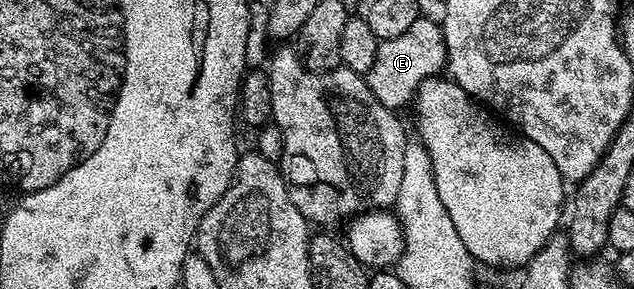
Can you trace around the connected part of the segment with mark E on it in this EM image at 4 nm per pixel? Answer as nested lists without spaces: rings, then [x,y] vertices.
[[[421,18],[406,30],[398,38],[381,40],[378,46],[378,54],[374,58],[374,66],[366,73],[368,89],[374,94],[382,106],[393,110],[401,110],[413,103],[416,99],[416,91],[422,86],[422,82],[430,76],[441,75],[448,63],[446,54],[446,42],[444,30],[439,23],[436,24],[427,18]]]

